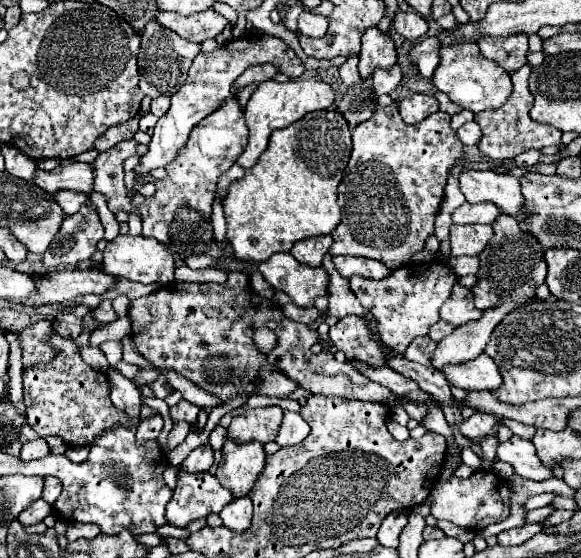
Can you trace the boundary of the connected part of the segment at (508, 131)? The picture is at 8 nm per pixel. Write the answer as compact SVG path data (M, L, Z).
M524 64L516 72L512 72L512 94L508 96L508 102L502 104L502 108L496 110L484 110L474 116L474 122L482 128L482 138L478 142L478 150L492 158L492 160L506 160L506 158L516 158L518 154L530 150L530 148L548 148L548 146L558 146L560 144L560 130L552 126L540 126L530 118L530 108L532 108L532 94L528 90L528 78L530 78L530 64Z

